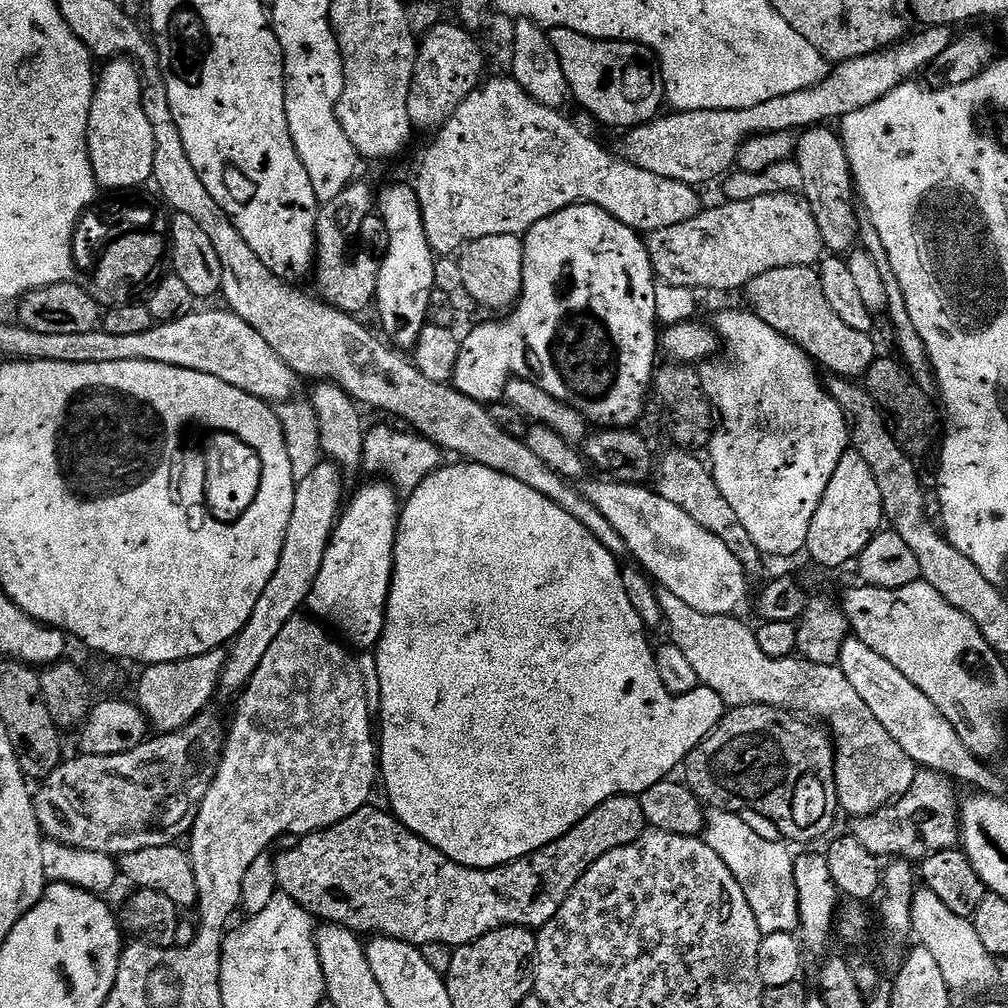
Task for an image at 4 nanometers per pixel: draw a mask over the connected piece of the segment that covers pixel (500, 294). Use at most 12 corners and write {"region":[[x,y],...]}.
{"region":[[521,237],[460,249],[463,291],[500,314],[519,300]]}

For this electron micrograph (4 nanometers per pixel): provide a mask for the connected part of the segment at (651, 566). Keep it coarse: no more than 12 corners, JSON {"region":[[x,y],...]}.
{"region":[[651,487],[578,491],[659,587],[731,616],[749,573]]}

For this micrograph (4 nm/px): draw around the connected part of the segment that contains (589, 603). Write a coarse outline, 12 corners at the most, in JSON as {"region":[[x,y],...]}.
{"region":[[452,462],[403,501],[378,776],[500,868],[669,779],[622,564]]}

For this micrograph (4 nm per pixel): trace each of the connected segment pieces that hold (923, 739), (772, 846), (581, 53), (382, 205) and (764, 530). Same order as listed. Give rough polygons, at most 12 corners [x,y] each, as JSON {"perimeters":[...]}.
{"perimeters":[[[866,642],[838,667],[916,765],[1000,796],[942,710]],[[707,813],[702,838],[738,878],[764,936],[799,929],[787,843],[737,813]],[[548,37],[571,99],[627,130],[661,115],[653,57],[628,40]],[[411,183],[381,192],[388,249],[374,312],[412,350],[428,323],[438,256]],[[717,314],[706,460],[765,557],[807,549],[844,412],[794,342]]]}

